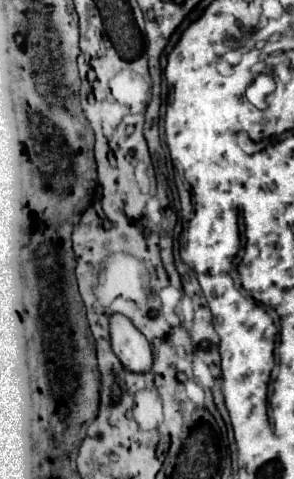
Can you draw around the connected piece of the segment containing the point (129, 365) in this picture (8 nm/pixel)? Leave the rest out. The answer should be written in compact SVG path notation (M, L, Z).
M122 314L110 318L112 350L128 372L144 374L152 368L152 348L144 334Z

